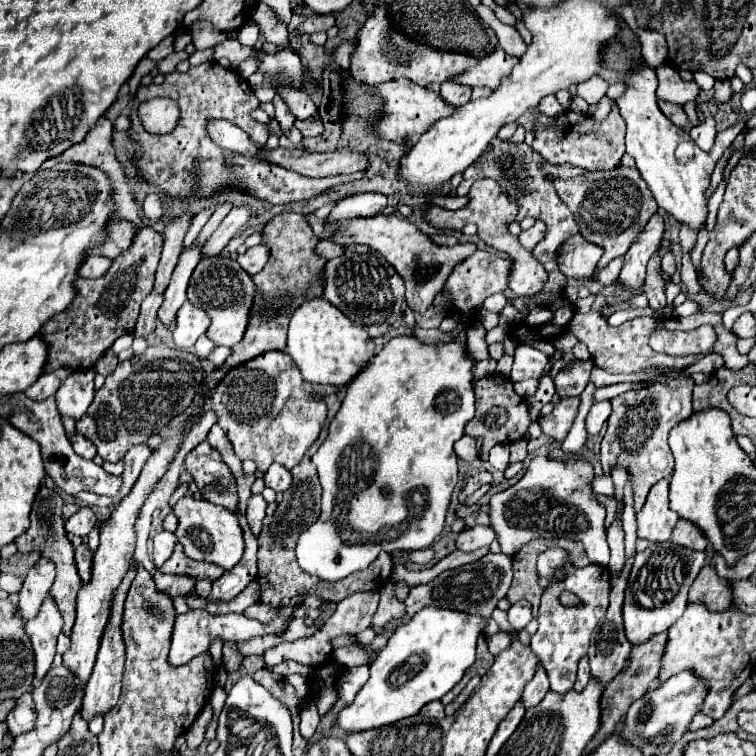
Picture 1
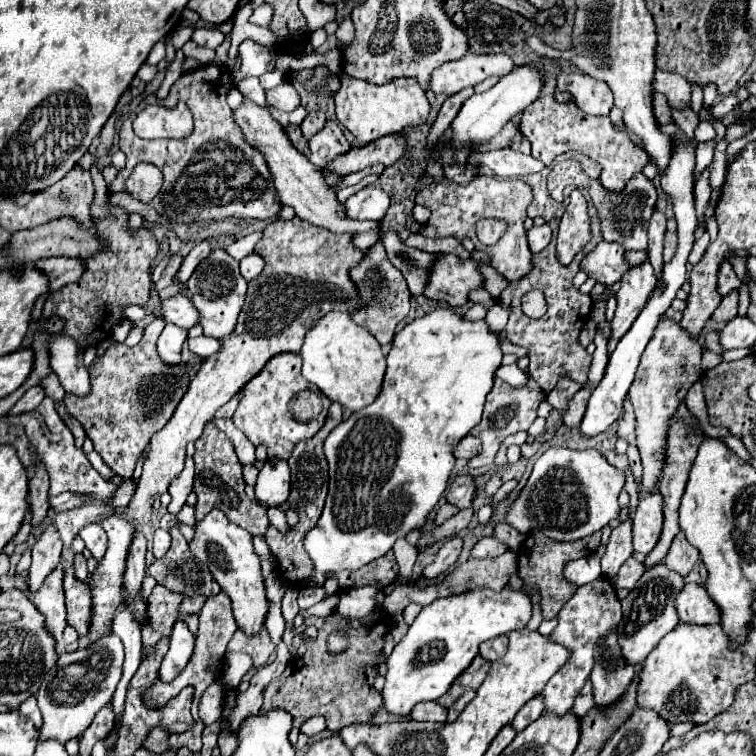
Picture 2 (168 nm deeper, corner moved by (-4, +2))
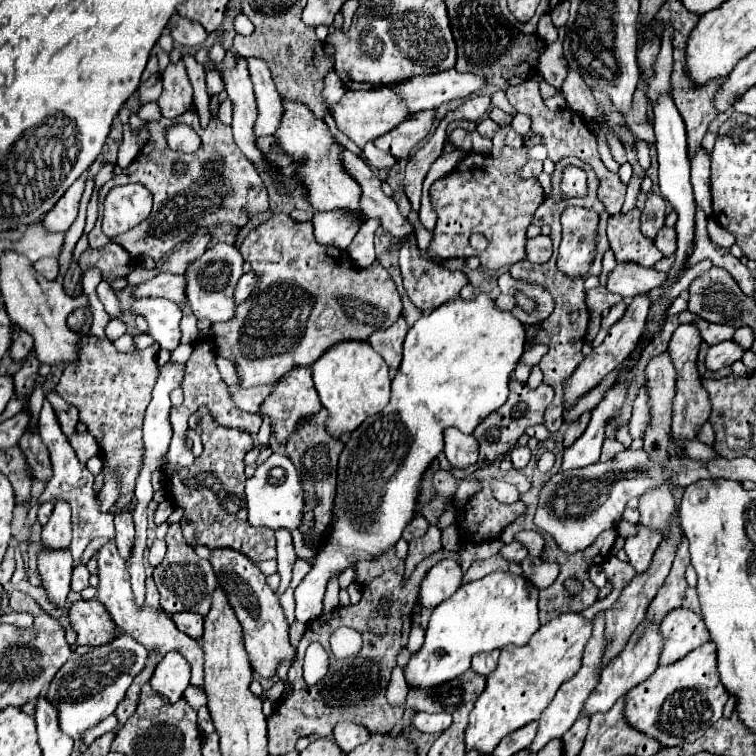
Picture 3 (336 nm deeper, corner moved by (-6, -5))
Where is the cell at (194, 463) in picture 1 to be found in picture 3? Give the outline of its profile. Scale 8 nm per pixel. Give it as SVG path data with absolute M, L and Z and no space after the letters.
M201 407L197 413L193 413L189 417L189 425L203 439L203 455L199 459L195 459L195 463L193 463L193 467L189 471L171 473L171 469L165 463L165 457L161 466L161 472L165 476L166 486L171 491L171 497L175 497L177 505L185 509L185 515L181 519L183 537L193 547L195 545L205 545L209 549L215 549L215 547L231 547L231 549L237 549L237 551L245 553L255 563L265 561L265 559L275 559L275 537L273 537L273 529L269 529L269 527L253 527L247 521L247 503L245 503L245 491L243 491L245 489L243 455L249 449L253 449L251 435L243 435L241 431L227 431L227 429L219 427L217 423L213 423L211 413L207 411L207 407Z

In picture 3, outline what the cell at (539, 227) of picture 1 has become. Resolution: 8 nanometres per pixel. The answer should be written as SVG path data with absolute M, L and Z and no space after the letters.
M537 235L527 241L527 259L531 263L545 263L551 259L551 237Z

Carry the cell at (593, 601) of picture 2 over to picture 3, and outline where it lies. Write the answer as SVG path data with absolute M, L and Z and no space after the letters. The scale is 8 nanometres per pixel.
M599 611L599 613L593 617L593 633L591 633L591 639L589 639L587 645L585 645L583 659L581 659L581 669L579 669L579 673L577 673L573 679L569 679L567 683L563 683L563 687L559 687L555 699L549 703L549 707L547 707L547 709L543 711L543 715L539 717L539 729L537 729L535 741L529 745L531 751L539 751L547 741L557 739L557 737L563 737L563 733L575 723L575 719L577 719L579 713L583 711L583 705L585 705L587 697L591 695L591 691L593 691L593 689L597 687L597 683L599 683L599 673L601 673L601 667L603 667L605 651L607 651L605 611Z

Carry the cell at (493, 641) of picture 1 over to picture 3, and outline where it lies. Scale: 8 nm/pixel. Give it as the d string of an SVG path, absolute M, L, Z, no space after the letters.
M495 649L491 653L479 653L479 655L475 655L471 669L479 671L479 675L487 677L497 667L497 659L499 659L499 649Z

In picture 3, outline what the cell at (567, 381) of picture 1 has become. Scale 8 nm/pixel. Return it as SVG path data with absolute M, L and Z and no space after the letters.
M585 411L577 421L573 421L571 425L569 425L569 429L567 429L567 433L565 433L565 439L563 439L563 443L565 443L565 447L569 447L575 439L579 439L581 435L583 435L583 431L585 431L585 427L587 427L587 423L589 423L589 411Z

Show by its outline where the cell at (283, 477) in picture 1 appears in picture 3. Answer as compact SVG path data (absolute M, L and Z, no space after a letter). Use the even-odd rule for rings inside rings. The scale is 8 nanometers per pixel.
M273 453L261 467L257 467L255 475L251 479L247 479L245 483L245 495L247 495L247 517L251 521L251 525L259 527L271 527L273 531L279 527L287 527L289 531L297 529L303 517L303 487L299 483L299 475L297 469L293 467L293 463L287 459L287 455L279 455ZM273 467L283 467L285 469L285 479L279 485L271 485L269 483L269 471Z

